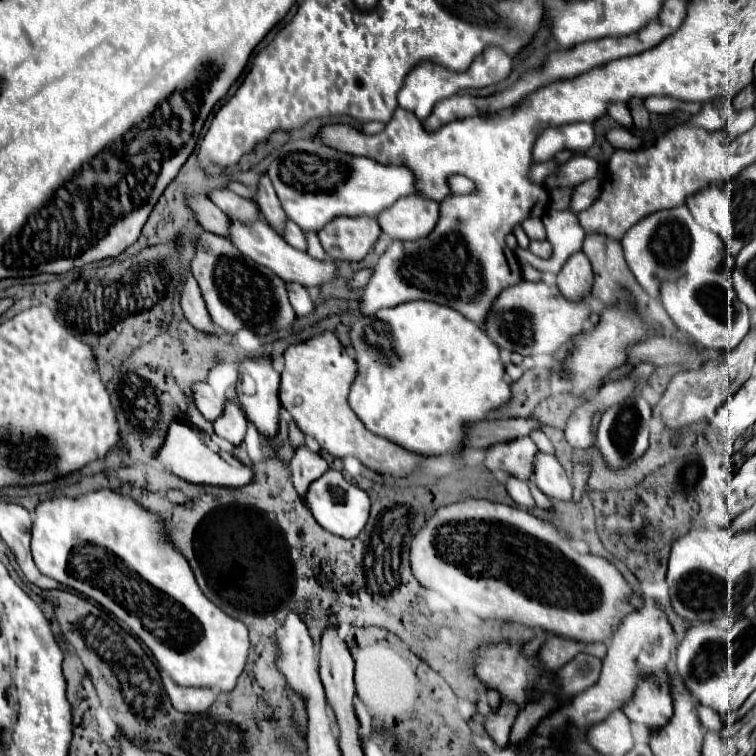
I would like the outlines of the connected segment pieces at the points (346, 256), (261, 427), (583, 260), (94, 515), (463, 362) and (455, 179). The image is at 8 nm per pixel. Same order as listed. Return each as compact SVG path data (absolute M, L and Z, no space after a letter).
M334 218L318 232L318 238L332 258L360 262L380 234L382 230L374 218Z
M270 356L248 358L248 360L240 362L238 384L236 384L238 402L244 408L248 420L254 422L258 432L262 432L264 436L276 436L278 434L278 410L280 410L278 386L280 386L280 374L274 370Z
M578 252L570 256L570 260L562 266L562 270L556 276L556 286L564 298L570 298L572 302L580 302L592 288L592 266L588 258Z
M100 488L78 498L58 496L42 500L36 506L32 524L32 556L42 574L96 600L116 618L126 622L130 632L150 648L158 668L170 674L176 684L208 686L222 692L236 686L250 648L246 626L222 612L202 594L190 564L172 544L162 518L134 502L130 496Z
M416 300L378 310L374 316L356 320L350 330L350 342L358 364L358 374L348 394L350 408L370 432L414 454L426 458L458 456L464 450L466 424L484 420L492 410L508 404L512 398L510 380L504 380L498 346L490 342L478 324L450 306Z
M452 176L450 178L450 188L454 194L470 194L474 190L474 182L470 182L464 176Z

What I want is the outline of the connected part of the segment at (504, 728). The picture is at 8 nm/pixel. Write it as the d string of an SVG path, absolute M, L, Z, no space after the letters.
M478 700L478 712L486 718L484 728L488 732L488 736L492 738L492 742L500 748L504 748L508 744L508 732L518 716L518 706L510 704L510 702L502 702L498 710L492 710L486 702Z

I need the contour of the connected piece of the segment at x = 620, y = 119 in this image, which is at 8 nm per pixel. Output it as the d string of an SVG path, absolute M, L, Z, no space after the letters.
M612 102L610 106L608 106L608 114L618 122L618 124L622 124L622 126L626 126L626 128L632 128L632 118L630 118L630 112L628 112L628 108L626 108L626 104L624 102Z

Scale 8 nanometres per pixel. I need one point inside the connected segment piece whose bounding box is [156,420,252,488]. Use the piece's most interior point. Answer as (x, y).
(188, 452)

